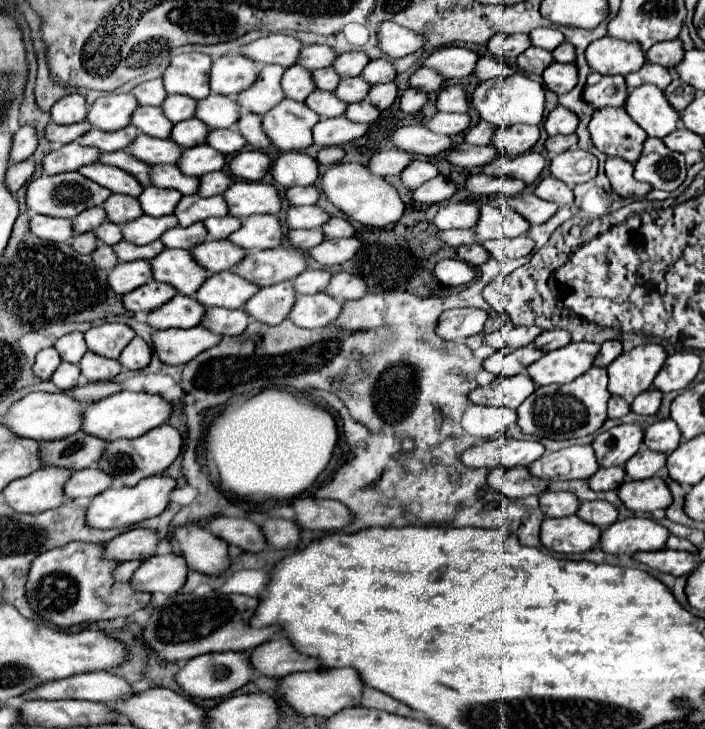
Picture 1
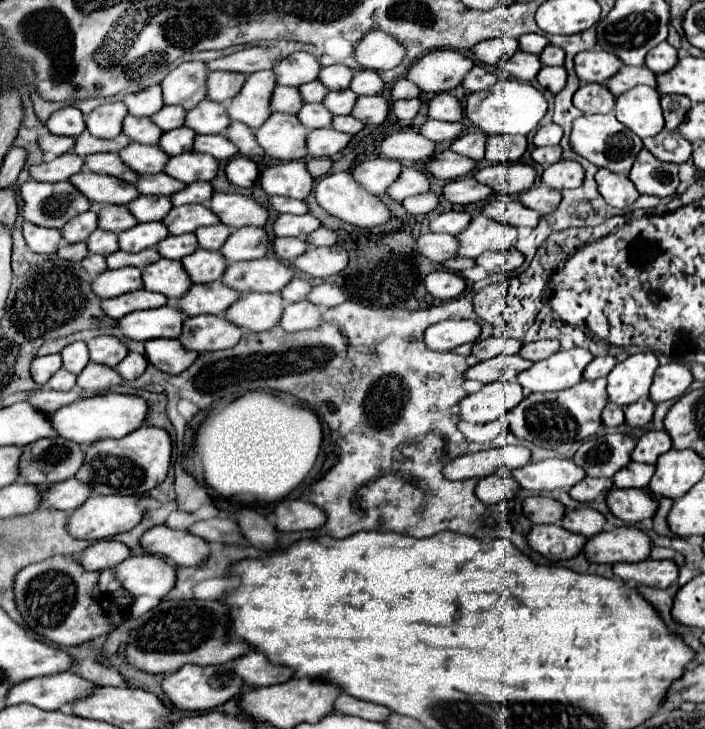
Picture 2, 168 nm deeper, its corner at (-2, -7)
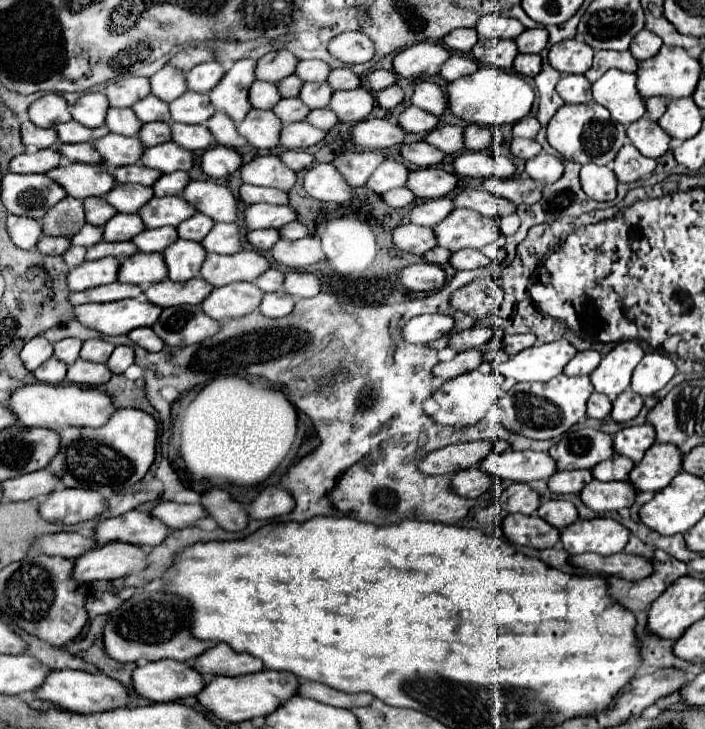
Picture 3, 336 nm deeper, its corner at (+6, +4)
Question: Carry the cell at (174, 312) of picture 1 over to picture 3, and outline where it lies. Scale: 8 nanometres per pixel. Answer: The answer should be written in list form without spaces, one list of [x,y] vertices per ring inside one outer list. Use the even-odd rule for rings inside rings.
[[[142,298],[74,306],[74,316],[82,326],[106,336],[120,336],[138,326],[152,326],[160,312],[162,308],[154,308],[154,304],[146,304]]]

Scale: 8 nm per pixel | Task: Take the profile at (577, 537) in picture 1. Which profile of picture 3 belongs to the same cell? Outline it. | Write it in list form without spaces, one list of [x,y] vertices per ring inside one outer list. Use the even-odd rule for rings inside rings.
[[[508,514],[500,524],[502,534],[518,546],[530,546],[530,548],[554,548],[560,540],[560,530],[540,520],[536,514]]]

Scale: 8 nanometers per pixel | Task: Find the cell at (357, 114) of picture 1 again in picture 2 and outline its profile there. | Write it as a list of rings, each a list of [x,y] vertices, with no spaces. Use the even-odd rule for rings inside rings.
[[[340,115],[340,117],[334,117],[332,127],[334,127],[336,131],[344,131],[344,133],[356,135],[358,131],[362,131],[362,129],[364,129],[364,123],[362,123],[362,121],[358,121],[358,119],[354,119],[352,115]]]

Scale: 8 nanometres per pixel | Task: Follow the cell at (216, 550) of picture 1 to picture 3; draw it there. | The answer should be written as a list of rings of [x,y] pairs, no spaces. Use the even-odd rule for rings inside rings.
[[[130,510],[118,518],[108,518],[98,522],[98,526],[92,530],[96,544],[108,544],[108,542],[128,542],[138,546],[156,546],[168,536],[168,528],[154,520],[148,512]]]

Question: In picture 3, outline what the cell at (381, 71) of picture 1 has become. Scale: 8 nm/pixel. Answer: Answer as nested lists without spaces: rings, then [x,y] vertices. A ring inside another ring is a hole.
[[[336,68],[328,74],[328,86],[332,90],[352,90],[360,86],[360,76],[348,68]]]

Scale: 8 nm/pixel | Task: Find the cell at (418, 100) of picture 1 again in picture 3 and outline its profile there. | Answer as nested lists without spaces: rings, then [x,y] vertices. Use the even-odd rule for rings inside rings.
[[[392,84],[392,86],[388,86],[376,94],[376,100],[382,108],[394,108],[396,104],[402,102],[402,98],[404,98],[404,92],[398,84]]]

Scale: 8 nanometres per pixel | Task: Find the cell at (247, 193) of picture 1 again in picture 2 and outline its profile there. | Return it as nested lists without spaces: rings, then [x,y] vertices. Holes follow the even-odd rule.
[[[216,193],[210,201],[210,209],[232,229],[246,225],[264,227],[268,221],[268,211],[256,199],[240,193]]]

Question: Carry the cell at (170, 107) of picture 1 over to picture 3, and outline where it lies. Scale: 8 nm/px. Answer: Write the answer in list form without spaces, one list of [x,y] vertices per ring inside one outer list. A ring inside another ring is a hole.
[[[148,94],[146,98],[138,100],[134,106],[132,106],[134,114],[138,116],[138,120],[142,124],[148,124],[148,122],[170,122],[170,112],[168,112],[168,104],[158,100],[156,96]]]

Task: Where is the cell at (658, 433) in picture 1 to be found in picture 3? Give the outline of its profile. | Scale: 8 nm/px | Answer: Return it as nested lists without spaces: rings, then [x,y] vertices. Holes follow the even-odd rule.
[[[650,424],[642,426],[630,426],[614,434],[614,452],[620,456],[630,458],[632,462],[640,462],[646,448],[650,448],[656,442],[656,432]]]

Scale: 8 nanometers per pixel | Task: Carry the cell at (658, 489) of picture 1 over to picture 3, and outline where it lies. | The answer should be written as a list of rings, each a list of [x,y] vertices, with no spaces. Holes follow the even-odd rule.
[[[592,480],[580,492],[580,500],[594,512],[610,512],[630,508],[634,504],[634,488],[628,482]]]

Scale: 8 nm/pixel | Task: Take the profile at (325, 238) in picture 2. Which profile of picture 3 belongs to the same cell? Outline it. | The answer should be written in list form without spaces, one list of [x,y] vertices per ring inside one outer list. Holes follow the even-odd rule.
[[[296,220],[296,222],[290,222],[290,224],[286,224],[286,226],[282,226],[278,232],[280,232],[280,236],[286,238],[286,240],[298,240],[298,238],[308,236],[306,226],[300,224],[298,220]]]

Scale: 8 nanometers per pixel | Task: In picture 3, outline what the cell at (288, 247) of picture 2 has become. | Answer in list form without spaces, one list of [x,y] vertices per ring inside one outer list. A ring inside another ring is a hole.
[[[252,230],[252,232],[248,232],[246,234],[246,238],[248,238],[248,242],[256,248],[256,250],[260,250],[260,252],[266,252],[266,250],[270,250],[278,240],[280,240],[280,236],[278,236],[278,230]]]

